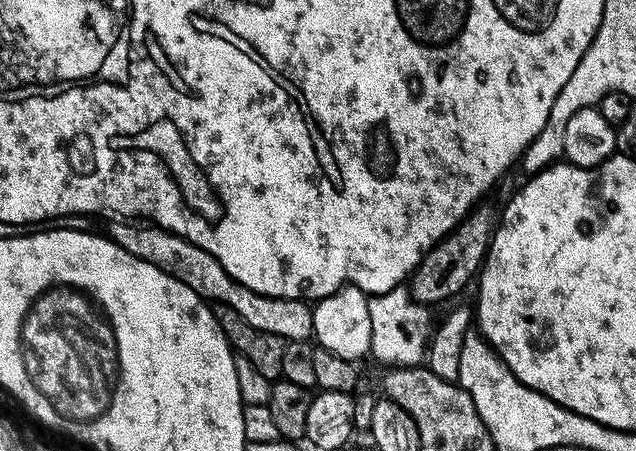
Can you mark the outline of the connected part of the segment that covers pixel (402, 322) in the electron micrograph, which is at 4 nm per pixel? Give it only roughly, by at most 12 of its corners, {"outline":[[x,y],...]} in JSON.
{"outline":[[407,288],[369,296],[373,359],[415,368],[433,324]]}

